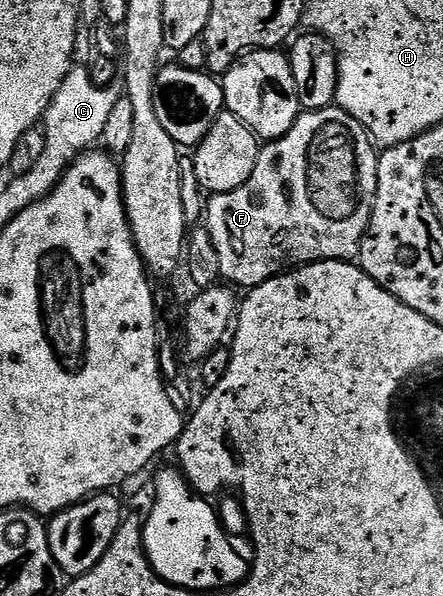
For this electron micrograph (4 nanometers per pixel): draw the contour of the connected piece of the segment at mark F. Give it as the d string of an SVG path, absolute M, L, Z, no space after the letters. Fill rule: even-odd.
M310 109L301 112L300 118L294 123L294 127L290 127L290 131L286 131L286 135L276 141L267 142L261 148L258 163L254 163L254 175L250 175L250 179L246 179L242 187L207 198L206 228L218 250L218 260L222 263L220 275L225 282L247 291L266 283L271 277L278 277L281 273L301 265L311 265L313 261L353 260L353 250L351 253L348 249L335 249L336 240L341 237L344 241L363 242L376 207L366 207L364 213L358 213L358 207L376 205L376 201L352 201L352 193L356 193L356 189L350 189L350 215L342 219L328 217L314 203L310 175L312 171L308 169L308 163L312 161L312 147L320 139L318 135L322 135L330 125L340 125L346 131L346 135L334 137L332 141L334 151L336 145L342 145L342 155L346 157L346 139L348 135L352 135L352 141L356 145L356 149L352 151L352 163L356 163L356 159L362 159L362 155L378 155L377 146L362 127L362 123L358 123L358 119L351 117L344 109Z

